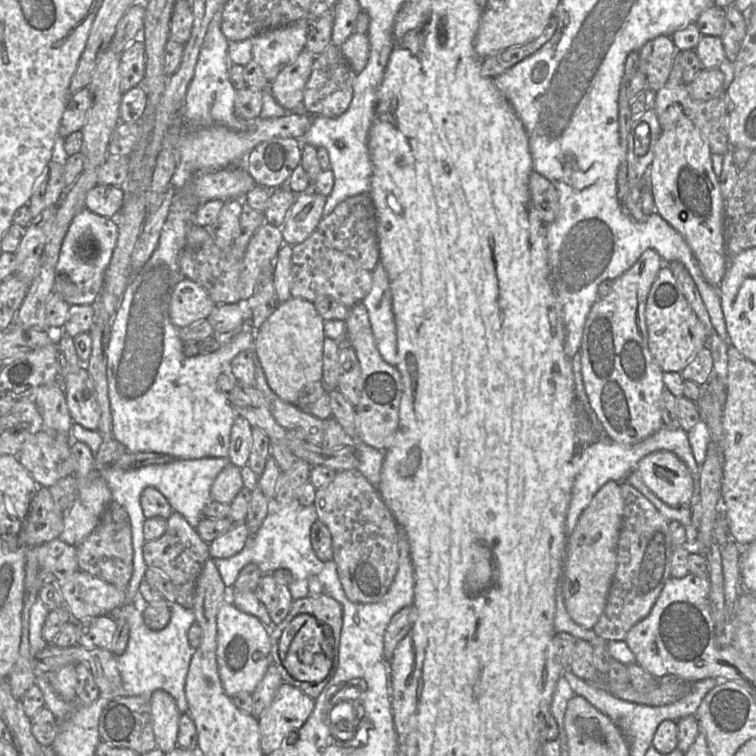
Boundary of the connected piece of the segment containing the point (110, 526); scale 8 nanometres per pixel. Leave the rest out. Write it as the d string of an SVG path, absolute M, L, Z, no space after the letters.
M111 501L96 528L78 545L76 558L80 571L96 576L120 590L126 590L133 572L132 531L124 506Z

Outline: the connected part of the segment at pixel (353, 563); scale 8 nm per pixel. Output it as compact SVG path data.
M358 469L337 472L331 483L316 491L314 507L331 533L333 561L346 597L361 604L381 600L398 569L399 526L377 488Z

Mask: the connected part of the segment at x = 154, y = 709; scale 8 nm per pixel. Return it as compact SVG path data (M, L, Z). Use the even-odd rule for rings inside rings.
M162 689L153 691L149 702L157 747L166 754L178 746L181 713L175 699Z

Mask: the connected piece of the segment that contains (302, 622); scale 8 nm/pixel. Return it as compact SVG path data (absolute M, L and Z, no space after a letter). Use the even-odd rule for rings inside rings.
M299 614L283 630L279 639L279 657L282 665L296 680L309 683L322 681L333 664L333 649L324 635L319 621L309 614Z

